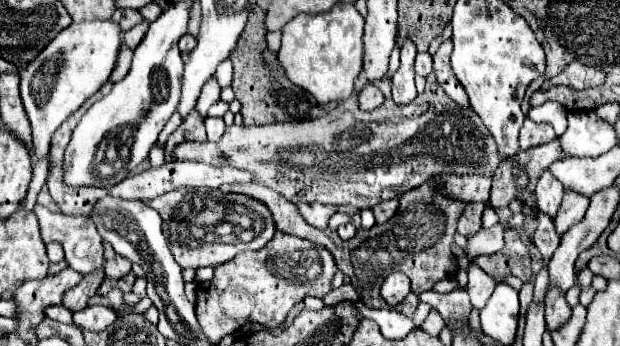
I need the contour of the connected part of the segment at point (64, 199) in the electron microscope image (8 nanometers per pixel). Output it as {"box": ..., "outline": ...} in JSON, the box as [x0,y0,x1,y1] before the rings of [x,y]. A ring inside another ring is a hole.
{"box":[47,81,113,217],"outline":[[[107,81],[95,95],[91,95],[53,135],[51,139],[51,153],[49,153],[49,161],[51,161],[51,167],[49,167],[49,175],[47,175],[47,187],[49,187],[49,193],[53,197],[53,201],[59,205],[61,213],[65,215],[85,215],[89,217],[89,211],[91,211],[91,203],[95,203],[97,197],[101,195],[107,195],[107,189],[105,187],[69,187],[65,181],[63,181],[63,153],[65,153],[65,147],[69,143],[69,133],[71,133],[71,127],[77,125],[79,117],[85,113],[85,107],[93,105],[97,99],[101,99],[103,95],[107,95],[113,87],[113,81]]]}

